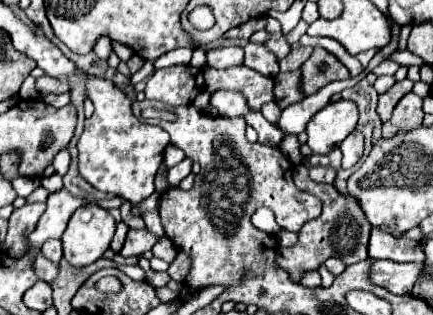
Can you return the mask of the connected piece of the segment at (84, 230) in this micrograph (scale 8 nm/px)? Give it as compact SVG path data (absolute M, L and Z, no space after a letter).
M99 205L79 207L63 233L63 257L75 267L95 263L111 245L115 219Z

